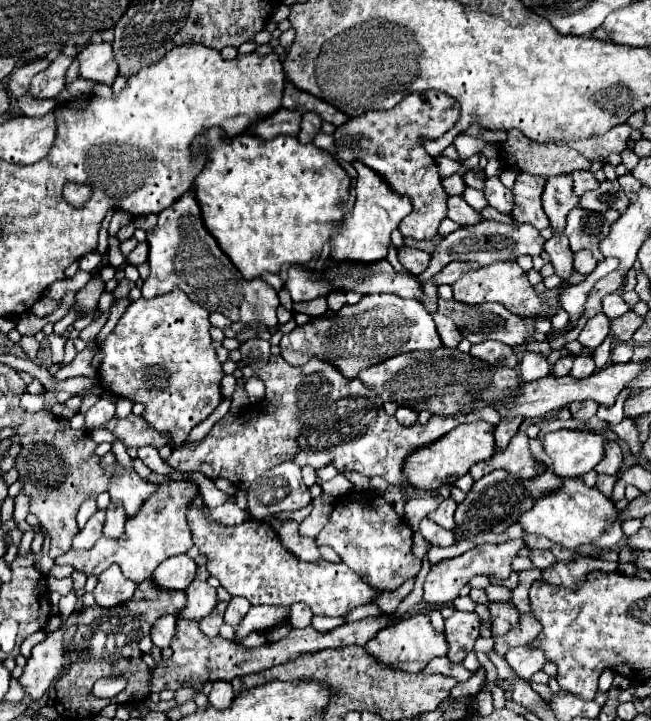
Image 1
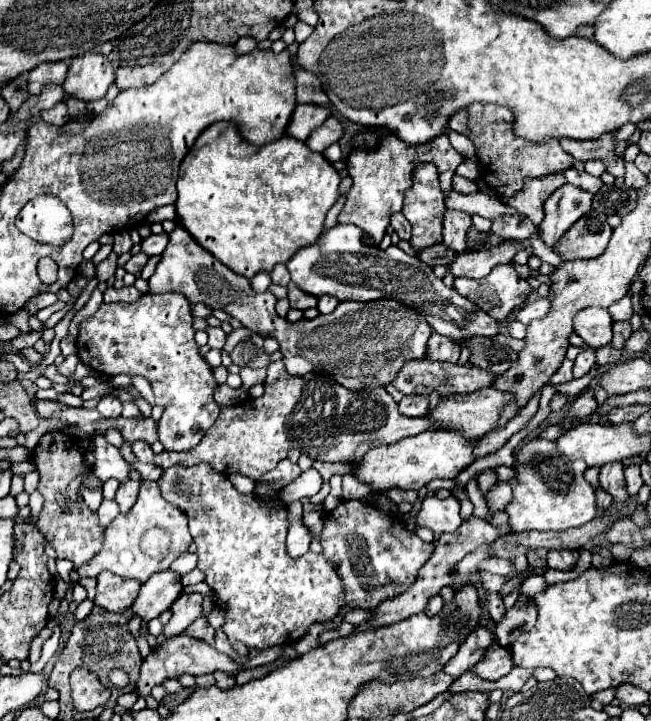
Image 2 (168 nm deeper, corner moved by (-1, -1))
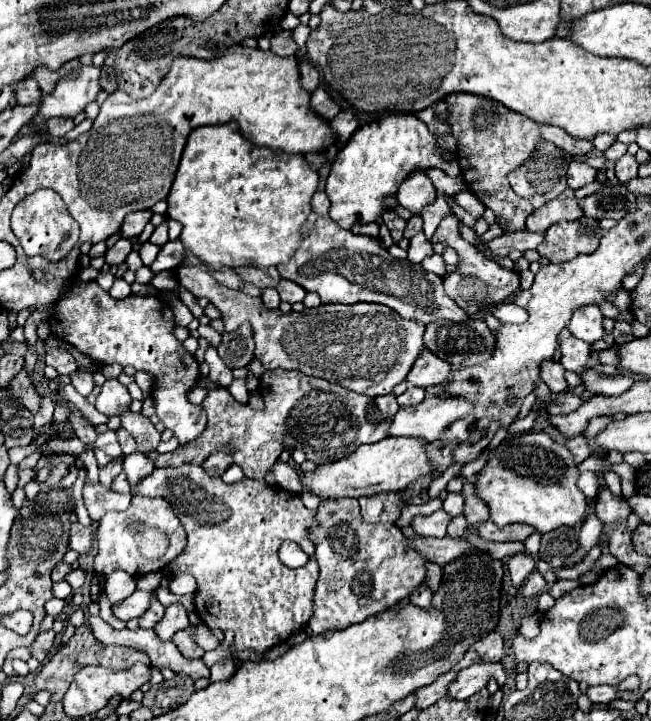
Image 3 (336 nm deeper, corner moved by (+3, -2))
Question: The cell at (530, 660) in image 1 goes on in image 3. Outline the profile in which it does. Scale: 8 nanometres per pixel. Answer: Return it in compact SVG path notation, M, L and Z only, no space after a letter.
M477 662L469 668L461 670L455 678L455 682L449 686L449 696L455 700L467 700L475 692L487 686L487 682L495 678L499 684L505 682L505 670L499 662Z

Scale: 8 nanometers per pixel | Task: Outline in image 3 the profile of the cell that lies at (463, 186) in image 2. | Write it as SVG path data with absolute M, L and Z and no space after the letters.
M393 114L359 128L349 138L349 142L339 150L337 160L331 166L331 174L327 178L327 188L325 188L331 200L329 216L335 218L335 222L347 230L351 230L357 224L377 222L387 210L393 210L397 216L409 216L409 212L399 204L387 206L387 198L393 198L399 184L419 166L423 170L429 168L427 174L433 186L437 190L443 190L447 196L455 196L467 190L463 178L457 176L461 174L459 162L455 158L447 160L441 154L435 136L415 114Z

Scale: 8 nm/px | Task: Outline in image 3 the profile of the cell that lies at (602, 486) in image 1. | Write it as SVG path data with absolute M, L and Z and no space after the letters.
M593 512L583 520L583 526L579 530L579 548L575 550L573 556L567 558L567 566L577 564L599 542L599 538L603 534L603 528L605 528L603 522L599 522L599 518L595 518Z

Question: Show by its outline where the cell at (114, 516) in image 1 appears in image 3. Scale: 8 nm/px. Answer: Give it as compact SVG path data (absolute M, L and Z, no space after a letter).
M135 452L131 456L125 456L125 460L123 460L123 472L127 474L127 480L131 486L139 484L139 480L143 480L143 476L149 476L153 470L155 470L155 466L145 454Z

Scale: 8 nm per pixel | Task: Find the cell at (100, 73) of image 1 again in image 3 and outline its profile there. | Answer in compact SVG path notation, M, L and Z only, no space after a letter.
M81 64L75 74L57 82L55 90L41 100L41 110L33 118L33 122L41 122L53 116L75 118L85 110L89 102L93 102L101 90L99 86L101 68L95 64Z

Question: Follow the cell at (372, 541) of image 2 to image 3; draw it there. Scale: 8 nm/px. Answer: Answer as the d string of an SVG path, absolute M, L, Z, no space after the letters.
M355 498L323 500L309 538L315 544L315 560L321 568L315 608L309 620L309 636L319 636L327 630L343 630L385 612L425 580L427 558L409 546L409 538L405 538L395 524L365 522Z

